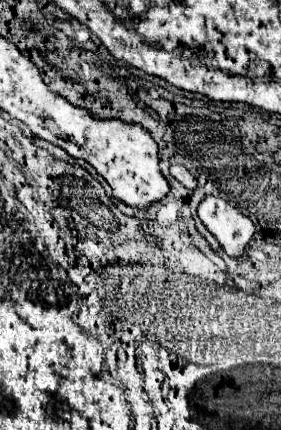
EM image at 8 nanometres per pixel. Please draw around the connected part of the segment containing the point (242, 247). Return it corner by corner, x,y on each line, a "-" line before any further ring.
205,197
197,215
229,257
245,257
249,239
255,235
255,227
249,217
239,213
221,197

